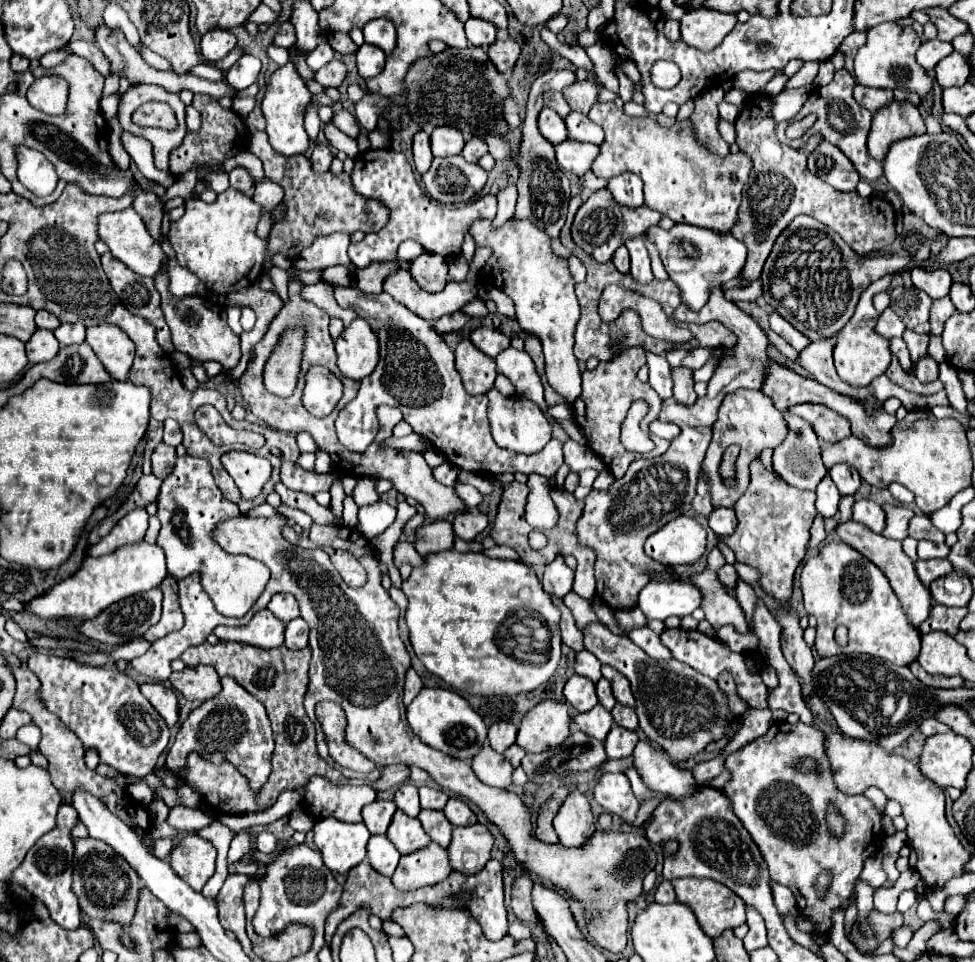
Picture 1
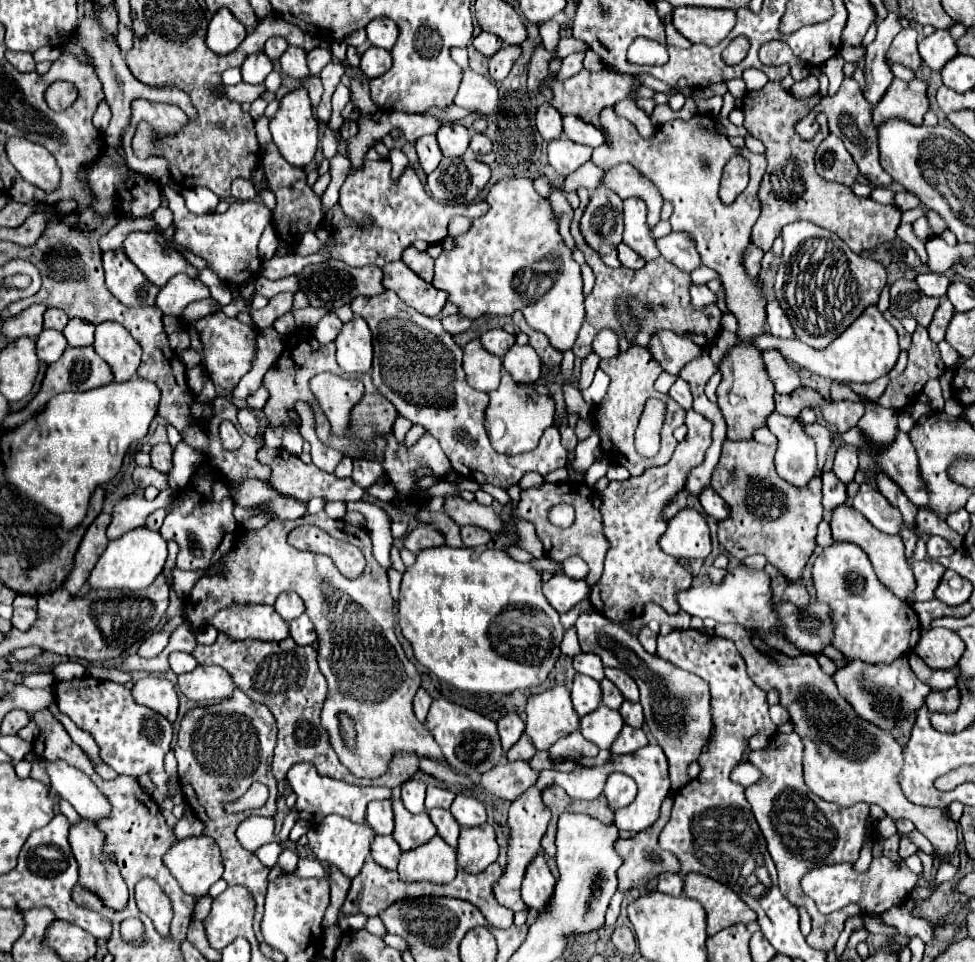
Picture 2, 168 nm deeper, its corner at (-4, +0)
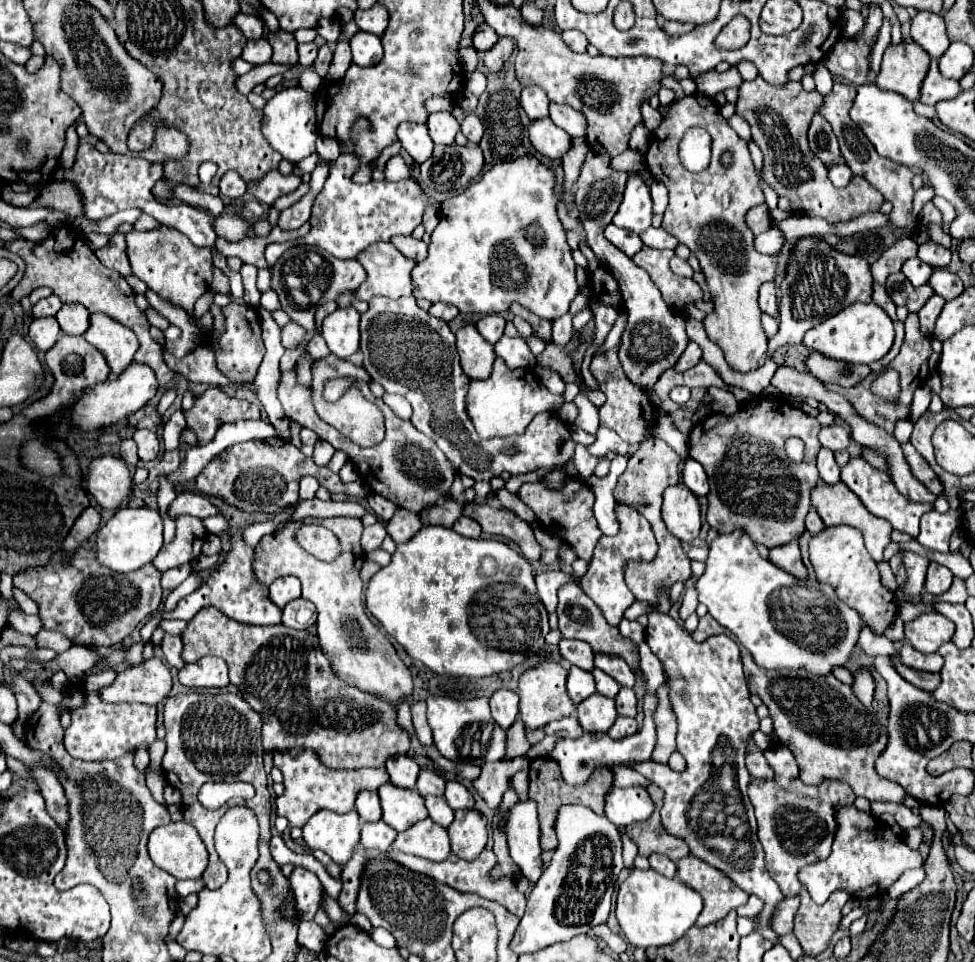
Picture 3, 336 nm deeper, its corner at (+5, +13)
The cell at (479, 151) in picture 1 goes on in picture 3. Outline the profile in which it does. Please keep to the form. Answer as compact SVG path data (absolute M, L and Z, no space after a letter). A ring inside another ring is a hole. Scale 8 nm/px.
M468 113L468 115L462 119L462 133L464 133L464 137L466 137L470 143L480 143L482 133L484 133L482 121L480 121L474 113Z

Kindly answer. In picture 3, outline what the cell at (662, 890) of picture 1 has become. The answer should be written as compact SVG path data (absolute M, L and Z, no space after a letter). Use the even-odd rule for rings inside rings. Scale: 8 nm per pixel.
M654 853L654 855L648 857L648 861L650 861L650 867L652 867L654 871L658 871L658 873L662 873L662 875L666 875L666 877L674 877L674 875L676 875L676 863L670 861L666 855Z

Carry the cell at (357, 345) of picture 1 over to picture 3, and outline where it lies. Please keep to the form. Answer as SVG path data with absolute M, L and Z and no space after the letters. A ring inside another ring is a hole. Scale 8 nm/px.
M354 307L336 309L334 313L326 315L322 321L322 337L326 339L330 351L340 357L348 359L352 353L358 351L360 345L360 313Z

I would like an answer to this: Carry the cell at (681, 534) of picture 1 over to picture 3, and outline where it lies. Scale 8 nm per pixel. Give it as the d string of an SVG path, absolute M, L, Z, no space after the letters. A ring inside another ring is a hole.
M682 483L664 491L662 519L672 535L680 541L694 541L700 533L700 505L696 495Z

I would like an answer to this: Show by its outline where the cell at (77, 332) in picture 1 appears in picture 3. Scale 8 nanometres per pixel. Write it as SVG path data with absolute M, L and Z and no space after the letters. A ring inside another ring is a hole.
M62 305L56 319L60 323L60 329L68 335L84 335L88 329L88 311L82 305Z

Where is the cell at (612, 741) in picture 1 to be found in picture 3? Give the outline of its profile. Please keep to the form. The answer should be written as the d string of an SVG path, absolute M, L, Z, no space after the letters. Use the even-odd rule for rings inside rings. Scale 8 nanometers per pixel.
M618 717L616 723L610 727L608 735L612 739L622 739L622 737L628 737L628 735L634 735L638 731L638 725L636 725L636 719L632 717Z

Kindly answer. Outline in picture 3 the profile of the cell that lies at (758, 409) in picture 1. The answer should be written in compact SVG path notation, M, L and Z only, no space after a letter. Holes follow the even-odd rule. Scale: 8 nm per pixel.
M696 93L678 101L672 107L670 117L662 121L656 133L652 133L646 163L652 177L664 183L670 191L670 203L666 207L662 227L684 243L700 261L706 287L714 303L712 313L708 313L704 319L708 337L724 351L730 367L742 373L756 369L766 353L766 333L760 323L758 287L776 277L778 257L758 253L754 249L754 233L746 225L746 213L764 203L746 141L740 139L720 115L714 99ZM690 127L704 127L714 137L712 161L702 173L690 173L678 159L678 143L684 131ZM726 151L732 153L732 165L728 167L720 161L722 153Z

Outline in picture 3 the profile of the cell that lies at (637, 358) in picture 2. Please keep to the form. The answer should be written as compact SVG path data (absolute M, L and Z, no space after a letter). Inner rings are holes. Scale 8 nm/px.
M618 347L610 349L606 355L594 355L590 373L598 381L598 389L606 395L606 403L598 409L600 413L600 427L616 431L626 443L638 443L644 437L644 431L654 425L652 405L648 403L644 391L638 385L632 385L626 375L622 373L620 361L618 361Z

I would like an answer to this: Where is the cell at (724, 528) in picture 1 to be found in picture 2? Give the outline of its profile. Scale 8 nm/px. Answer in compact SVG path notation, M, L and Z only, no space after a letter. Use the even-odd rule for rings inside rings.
M705 488L705 490L701 492L699 502L701 502L701 506L703 506L705 514L707 514L707 516L711 516L711 518L715 518L717 522L725 520L725 516L729 514L729 508L727 508L725 500L723 500L721 496L717 496L711 488Z

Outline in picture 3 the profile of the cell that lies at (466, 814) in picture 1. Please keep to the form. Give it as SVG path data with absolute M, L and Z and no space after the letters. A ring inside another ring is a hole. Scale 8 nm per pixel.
M448 781L446 783L446 801L448 805L458 811L458 809L472 809L474 807L474 797L472 793L458 781Z

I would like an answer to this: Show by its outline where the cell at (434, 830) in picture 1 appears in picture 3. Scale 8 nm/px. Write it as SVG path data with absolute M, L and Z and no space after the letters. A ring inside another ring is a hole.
M428 795L426 797L426 809L430 813L430 819L442 827L448 827L454 821L454 811L448 807L444 797L434 797Z

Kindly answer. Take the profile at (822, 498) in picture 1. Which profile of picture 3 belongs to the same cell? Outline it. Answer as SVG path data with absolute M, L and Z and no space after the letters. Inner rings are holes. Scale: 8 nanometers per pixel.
M820 449L820 453L818 453L818 471L820 471L820 479L828 485L834 485L834 483L840 481L840 467L838 467L832 451Z

